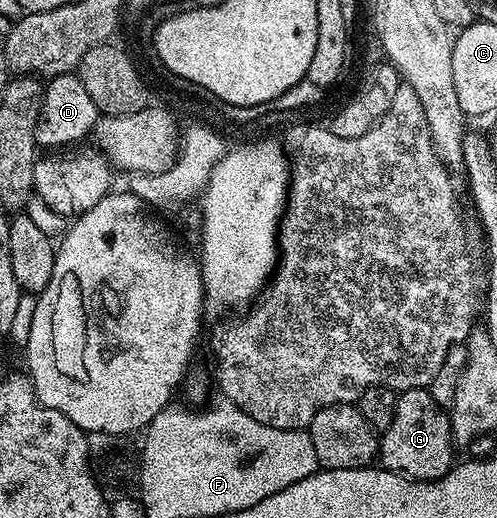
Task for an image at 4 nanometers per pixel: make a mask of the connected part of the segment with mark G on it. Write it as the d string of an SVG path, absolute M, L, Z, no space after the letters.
M413 387L410 391L403 391L398 395L396 413L392 417L392 425L380 435L380 463L385 470L402 475L405 479L413 479L420 483L431 483L433 479L442 479L450 468L455 466L454 451L456 444L450 428L450 416L430 396L429 390Z

